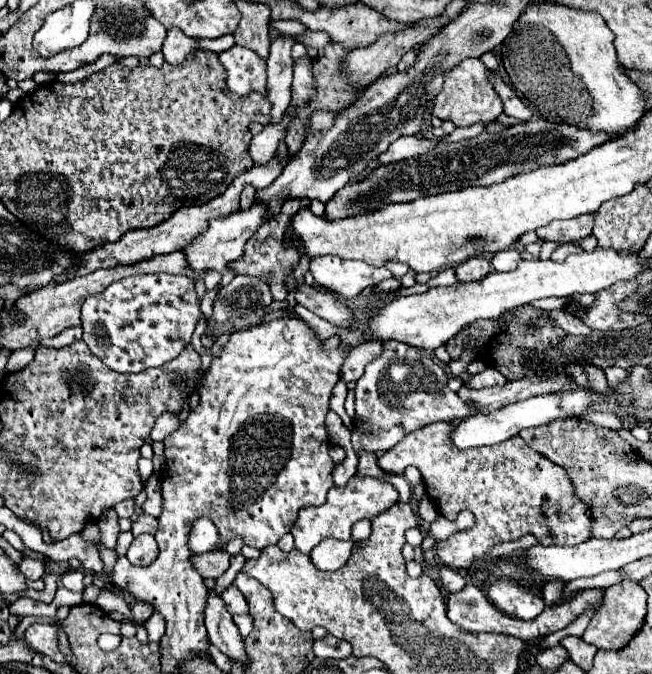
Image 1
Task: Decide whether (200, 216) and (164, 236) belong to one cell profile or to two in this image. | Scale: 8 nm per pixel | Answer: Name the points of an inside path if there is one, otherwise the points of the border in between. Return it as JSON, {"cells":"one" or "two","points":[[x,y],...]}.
{"cells":"one","points":[[165,242]]}

